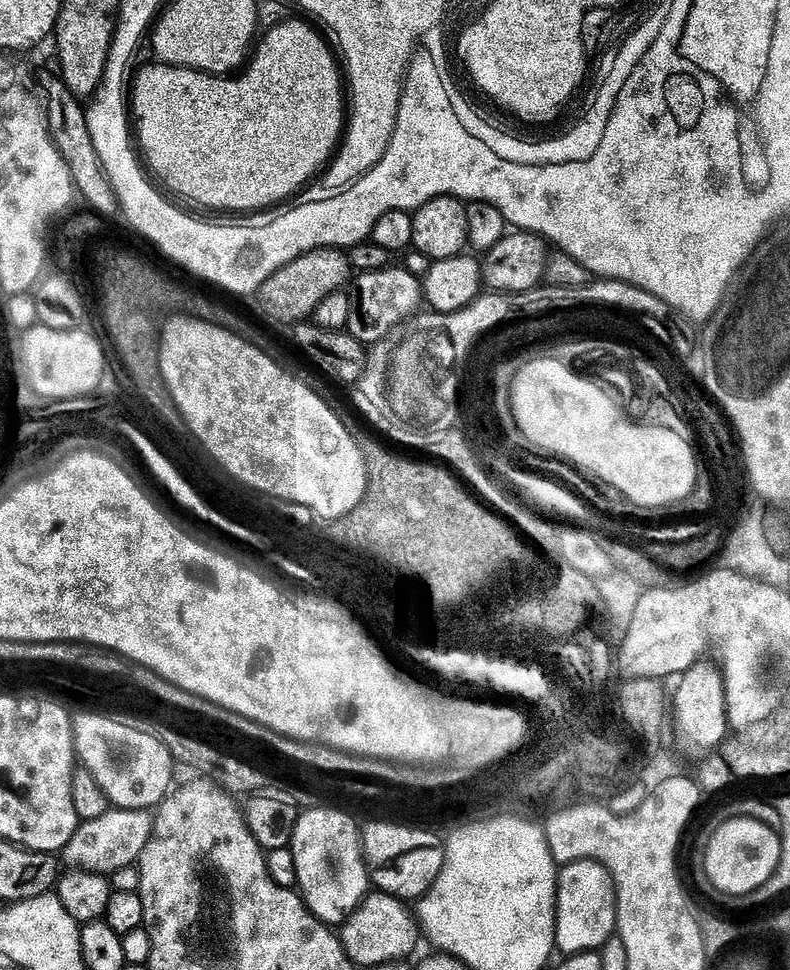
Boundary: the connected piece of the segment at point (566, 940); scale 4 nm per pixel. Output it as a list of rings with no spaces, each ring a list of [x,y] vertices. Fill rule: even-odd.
[[[575,860],[572,864],[565,864],[559,869],[556,877],[556,948],[564,951],[564,954],[574,952],[594,952],[604,947],[604,943],[617,931],[616,926],[616,884],[612,881],[612,875],[597,860]]]

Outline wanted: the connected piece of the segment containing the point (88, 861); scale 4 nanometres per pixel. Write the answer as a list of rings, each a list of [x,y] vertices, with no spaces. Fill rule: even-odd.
[[[109,810],[102,814],[102,818],[83,821],[62,849],[63,867],[101,874],[113,874],[133,867],[140,859],[144,843],[152,835],[153,819],[153,813],[148,810]]]

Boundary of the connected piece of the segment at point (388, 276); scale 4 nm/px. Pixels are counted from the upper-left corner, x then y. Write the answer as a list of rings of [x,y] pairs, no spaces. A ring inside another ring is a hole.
[[[380,268],[377,272],[364,272],[355,277],[356,293],[351,293],[350,322],[347,331],[357,342],[371,346],[396,331],[422,304],[422,284],[404,268]]]

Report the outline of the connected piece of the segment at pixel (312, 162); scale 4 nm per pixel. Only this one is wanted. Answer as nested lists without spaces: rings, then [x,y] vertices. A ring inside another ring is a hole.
[[[300,18],[295,19],[288,20],[285,24],[280,24],[265,34],[260,49],[255,49],[254,55],[247,65],[248,73],[238,77],[237,80],[225,78],[223,75],[196,71],[192,68],[177,68],[174,65],[151,62],[152,64],[146,65],[137,74],[133,84],[131,81],[130,116],[134,121],[134,132],[138,137],[139,151],[142,156],[142,151],[144,151],[143,159],[146,164],[146,159],[148,159],[147,167],[150,172],[150,167],[152,167],[153,172],[151,175],[153,177],[156,175],[170,191],[177,192],[178,195],[185,196],[186,199],[193,200],[196,204],[201,204],[199,207],[204,210],[219,210],[233,214],[259,212],[271,209],[271,204],[276,204],[279,200],[284,200],[298,191],[312,175],[315,177],[333,159],[334,153],[341,143],[342,133],[346,128],[346,88],[342,83],[342,68],[338,63],[337,53],[330,47],[329,41],[311,23]]]

